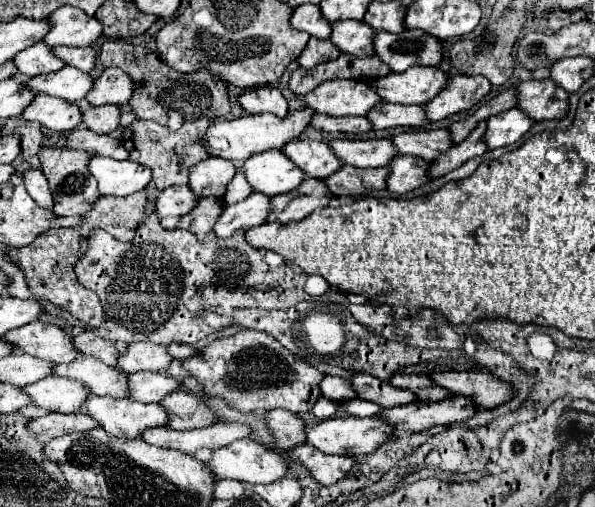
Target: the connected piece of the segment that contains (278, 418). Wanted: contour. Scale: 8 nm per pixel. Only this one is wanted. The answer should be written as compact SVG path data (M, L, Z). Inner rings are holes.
M273 409L265 413L265 419L275 433L275 447L293 449L305 443L305 421L299 415L289 413L285 409Z

